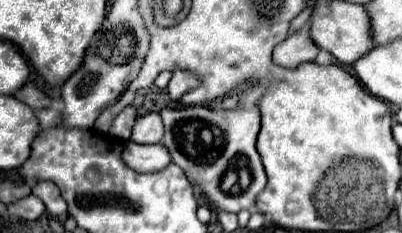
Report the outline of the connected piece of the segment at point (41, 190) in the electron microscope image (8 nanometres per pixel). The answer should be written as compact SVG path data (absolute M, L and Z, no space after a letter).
M38 181L38 183L32 187L32 193L44 201L48 215L60 217L60 215L68 213L68 205L66 205L66 201L62 199L60 189L56 187L56 183L52 183L52 181Z

